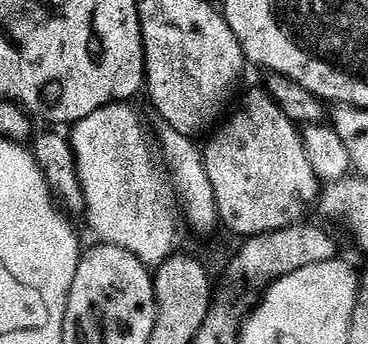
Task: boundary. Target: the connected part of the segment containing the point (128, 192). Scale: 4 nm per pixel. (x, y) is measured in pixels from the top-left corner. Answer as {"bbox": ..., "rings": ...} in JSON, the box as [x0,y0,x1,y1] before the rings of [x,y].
{"bbox":[71,101,179,269],"rings":[[[126,101],[95,109],[83,121],[72,124],[71,142],[90,221],[113,238],[112,246],[131,251],[140,263],[155,269],[178,250],[173,210],[178,210],[179,200],[154,144],[149,144],[145,123],[133,106]]]}

